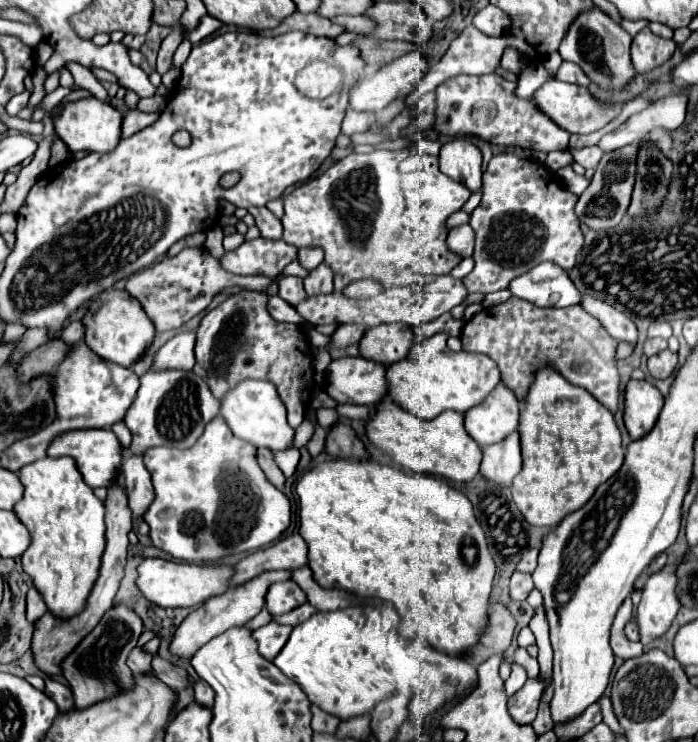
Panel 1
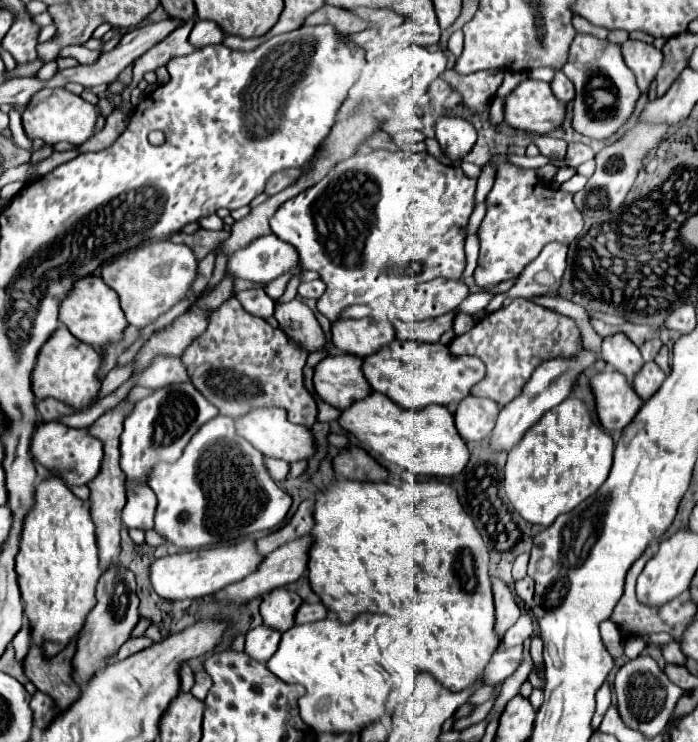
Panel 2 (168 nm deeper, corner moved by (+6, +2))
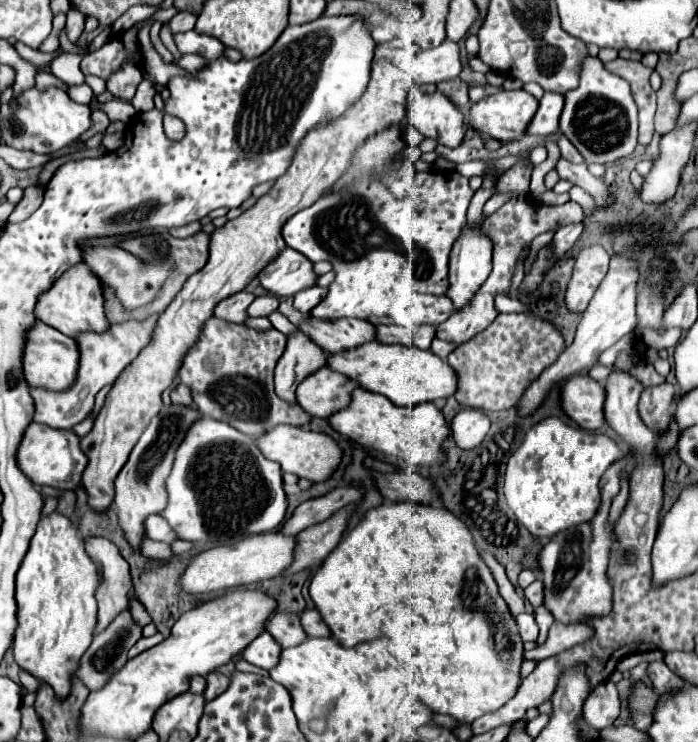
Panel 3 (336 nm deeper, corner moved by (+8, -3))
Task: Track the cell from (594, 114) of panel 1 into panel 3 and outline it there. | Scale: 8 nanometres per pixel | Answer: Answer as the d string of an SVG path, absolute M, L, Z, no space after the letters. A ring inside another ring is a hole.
M525 89L519 91L499 91L497 95L489 95L485 99L481 99L479 103L471 105L469 113L467 113L467 121L473 129L499 139L501 143L519 139L525 135L525 127L529 127L529 119L533 119L533 115L537 113L537 103L539 99L535 99L531 93L527 93Z

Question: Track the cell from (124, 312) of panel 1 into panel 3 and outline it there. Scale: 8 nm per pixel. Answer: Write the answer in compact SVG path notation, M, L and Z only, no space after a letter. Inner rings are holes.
M77 263L75 267L65 271L65 275L61 275L61 279L57 279L57 283L41 295L35 311L37 311L39 321L55 327L57 331L61 331L67 337L77 337L79 333L85 333L85 331L105 333L111 327L111 323L105 315L103 287L85 263Z

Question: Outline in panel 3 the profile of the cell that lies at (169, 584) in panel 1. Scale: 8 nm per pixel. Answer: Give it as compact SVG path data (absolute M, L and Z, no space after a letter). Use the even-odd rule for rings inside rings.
M263 533L263 535L251 535L235 545L227 547L213 547L199 555L195 555L189 563L189 567L181 573L177 587L185 593L197 595L197 593L211 593L211 591L227 591L241 585L273 579L279 575L279 571L285 571L293 561L293 549L295 549L295 537L287 537L281 533Z

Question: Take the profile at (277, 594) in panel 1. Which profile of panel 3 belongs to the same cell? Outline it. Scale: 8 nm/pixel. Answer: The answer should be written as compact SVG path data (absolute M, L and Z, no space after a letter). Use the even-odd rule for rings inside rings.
M277 611L269 621L267 621L267 631L275 637L275 641L281 647L293 647L299 645L307 635L299 623L297 613L281 613Z

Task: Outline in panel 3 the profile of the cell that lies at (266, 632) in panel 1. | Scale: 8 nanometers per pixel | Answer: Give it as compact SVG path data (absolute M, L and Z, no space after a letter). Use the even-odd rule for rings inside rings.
M263 631L257 639L249 643L249 647L245 647L243 659L261 669L271 669L277 665L279 653L281 653L281 645L277 645L277 641L267 631Z

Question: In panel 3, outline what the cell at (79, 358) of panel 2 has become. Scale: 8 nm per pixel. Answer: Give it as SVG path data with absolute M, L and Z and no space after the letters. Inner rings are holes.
M37 321L35 327L29 331L27 345L25 345L25 357L23 357L25 379L31 387L43 387L49 391L67 391L75 383L75 377L77 377L79 355L81 353L75 339Z

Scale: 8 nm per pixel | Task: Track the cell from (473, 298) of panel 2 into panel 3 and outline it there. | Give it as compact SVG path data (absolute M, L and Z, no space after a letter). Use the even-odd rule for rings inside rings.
M497 295L495 307L499 309L499 313L527 313L529 311L529 305L525 305L519 299L513 299L509 295Z

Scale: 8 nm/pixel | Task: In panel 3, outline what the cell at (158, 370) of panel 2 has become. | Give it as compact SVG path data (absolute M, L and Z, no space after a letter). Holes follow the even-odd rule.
M179 383L179 385L171 391L171 401L173 401L173 403L181 403L181 405L193 405L189 387L185 387L183 383Z

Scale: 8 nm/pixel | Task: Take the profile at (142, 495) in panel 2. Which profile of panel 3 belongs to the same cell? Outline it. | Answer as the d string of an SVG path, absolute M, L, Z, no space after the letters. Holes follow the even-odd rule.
M149 515L145 519L145 535L149 539L165 541L165 543L171 543L177 539L177 535L171 531L171 527L165 523L165 519L161 515Z

